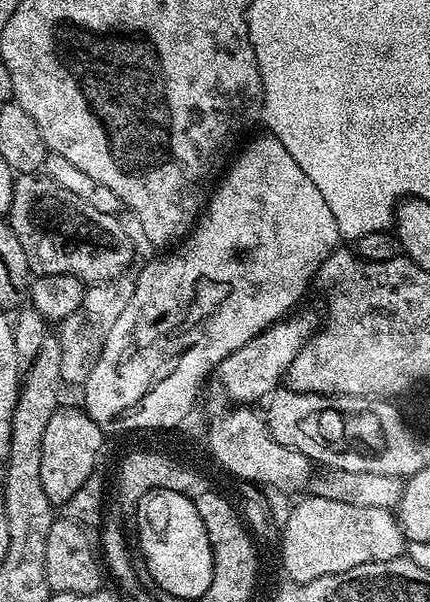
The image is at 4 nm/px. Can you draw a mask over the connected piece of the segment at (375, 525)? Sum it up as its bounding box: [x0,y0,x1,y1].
[281,496,406,581]

